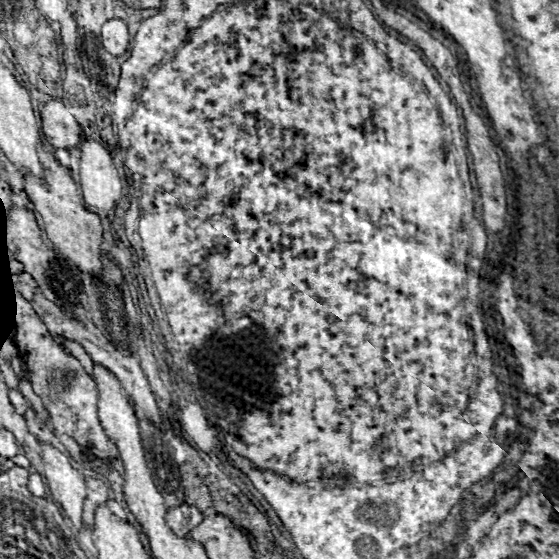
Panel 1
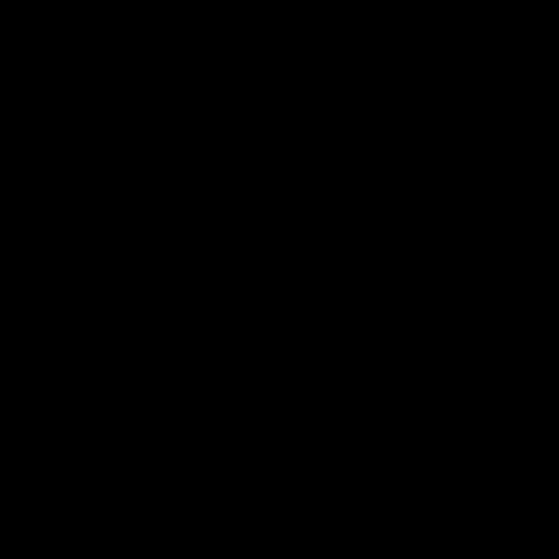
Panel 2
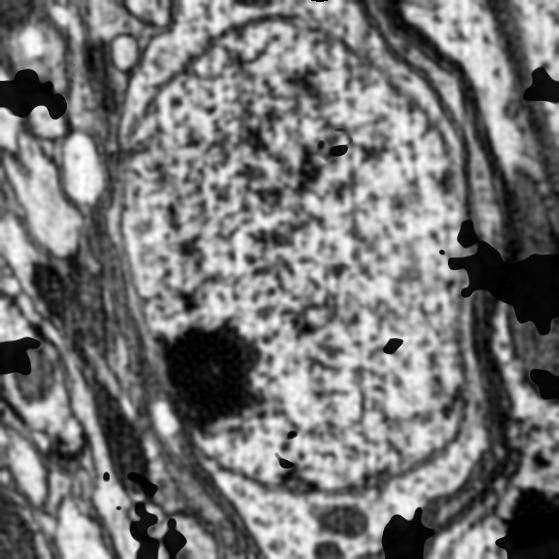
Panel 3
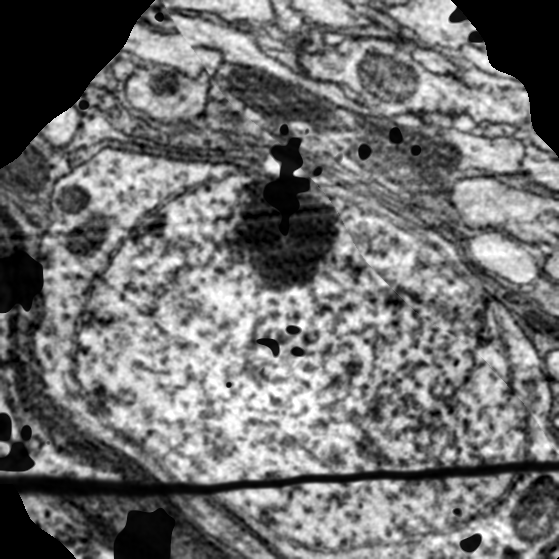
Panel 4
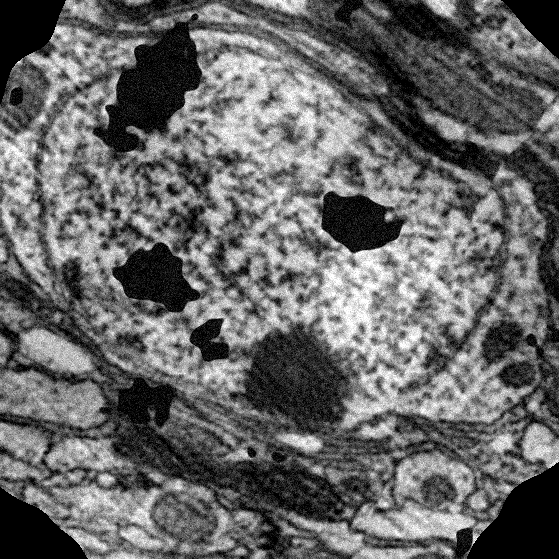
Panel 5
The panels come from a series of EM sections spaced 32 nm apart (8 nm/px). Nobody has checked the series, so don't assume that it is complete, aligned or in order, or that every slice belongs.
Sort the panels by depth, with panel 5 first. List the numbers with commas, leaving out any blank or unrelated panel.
5, 4, 3, 1

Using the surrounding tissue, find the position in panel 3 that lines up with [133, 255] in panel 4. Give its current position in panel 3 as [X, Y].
[327, 473]

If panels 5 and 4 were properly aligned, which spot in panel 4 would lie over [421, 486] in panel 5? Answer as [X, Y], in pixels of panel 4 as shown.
[179, 89]

